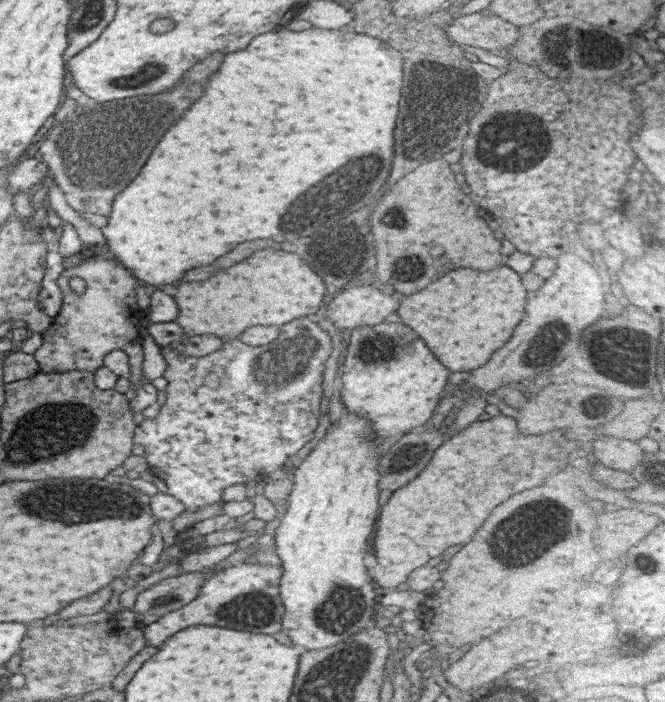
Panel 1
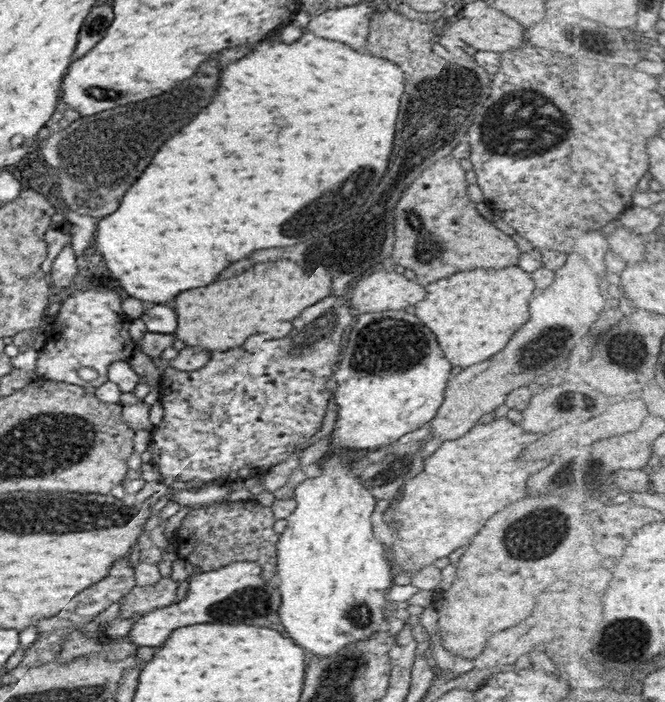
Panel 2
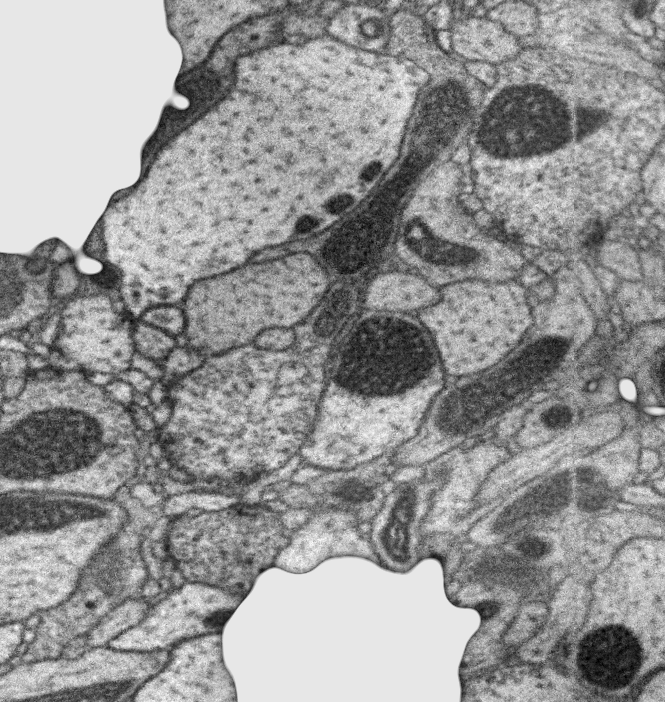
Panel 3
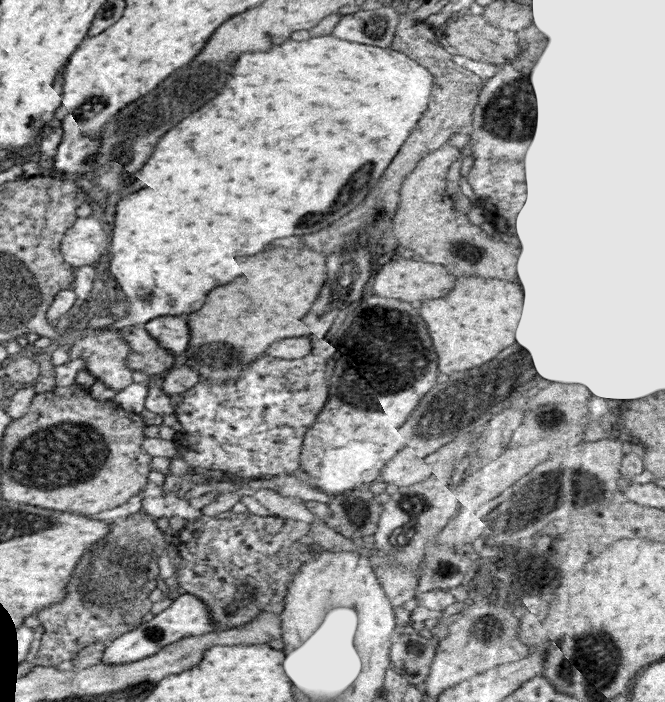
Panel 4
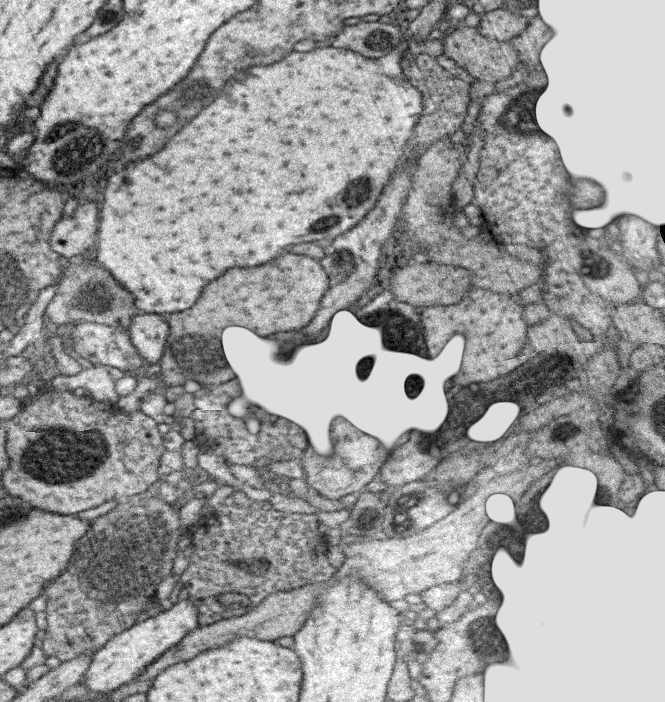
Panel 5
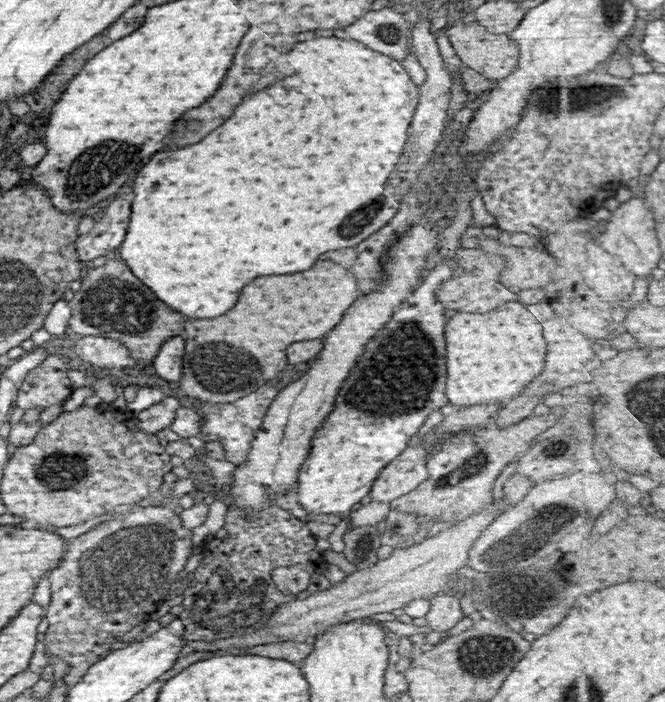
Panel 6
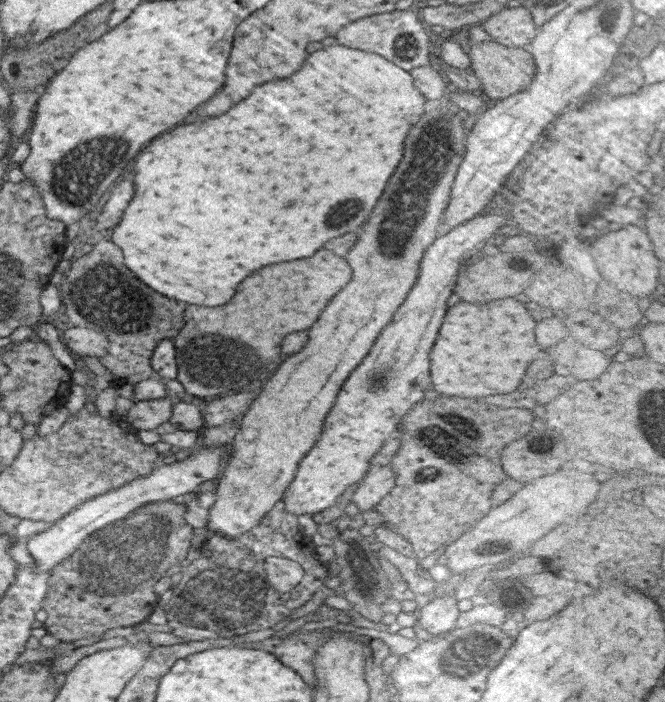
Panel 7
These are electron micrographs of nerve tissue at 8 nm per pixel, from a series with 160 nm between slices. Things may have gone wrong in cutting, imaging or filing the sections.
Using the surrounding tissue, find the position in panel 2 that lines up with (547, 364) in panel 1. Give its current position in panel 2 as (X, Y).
(552, 357)

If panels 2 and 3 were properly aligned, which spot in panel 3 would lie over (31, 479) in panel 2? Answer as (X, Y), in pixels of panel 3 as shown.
(36, 472)

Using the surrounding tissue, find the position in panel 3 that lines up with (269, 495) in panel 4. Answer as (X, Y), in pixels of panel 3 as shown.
(263, 488)

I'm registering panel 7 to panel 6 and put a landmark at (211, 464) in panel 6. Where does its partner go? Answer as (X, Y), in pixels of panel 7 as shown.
(202, 455)

